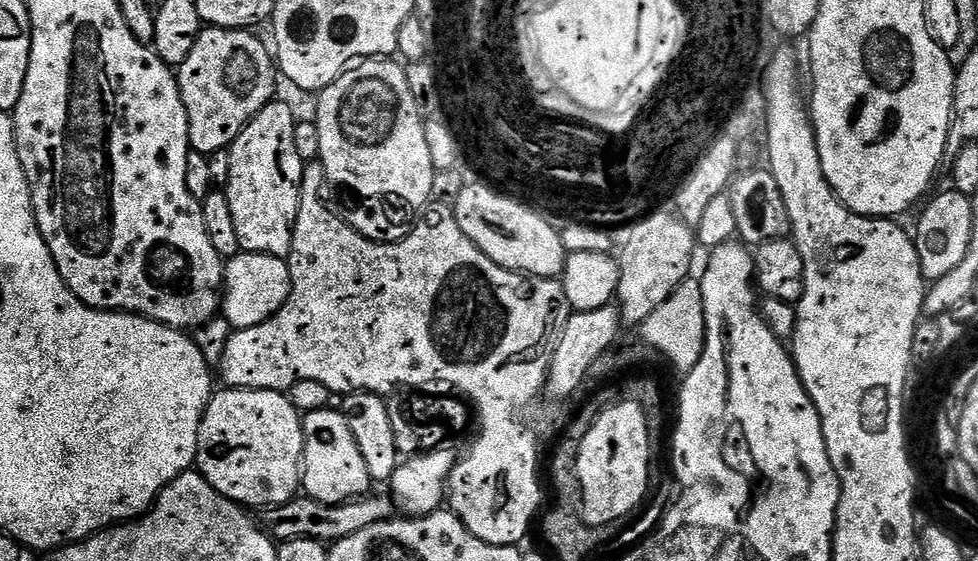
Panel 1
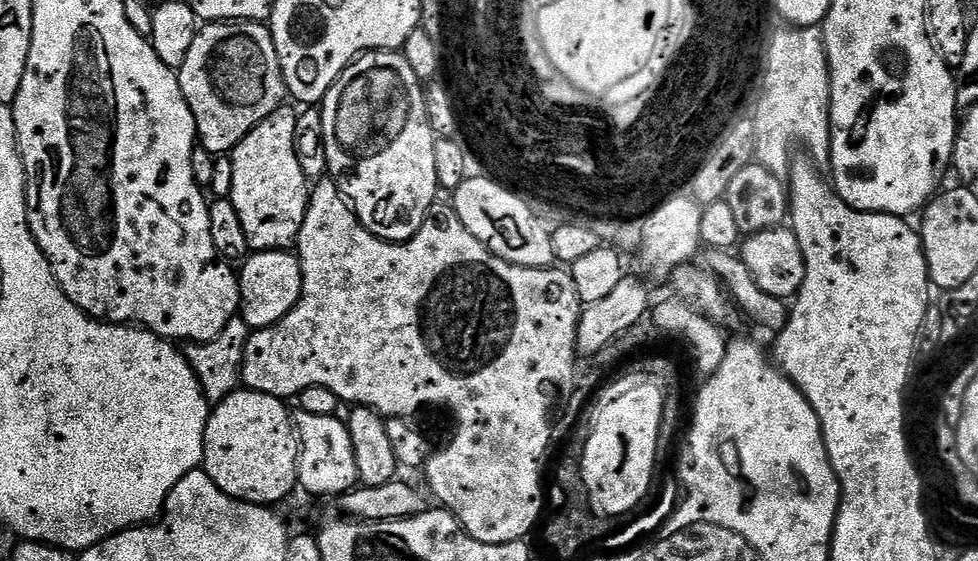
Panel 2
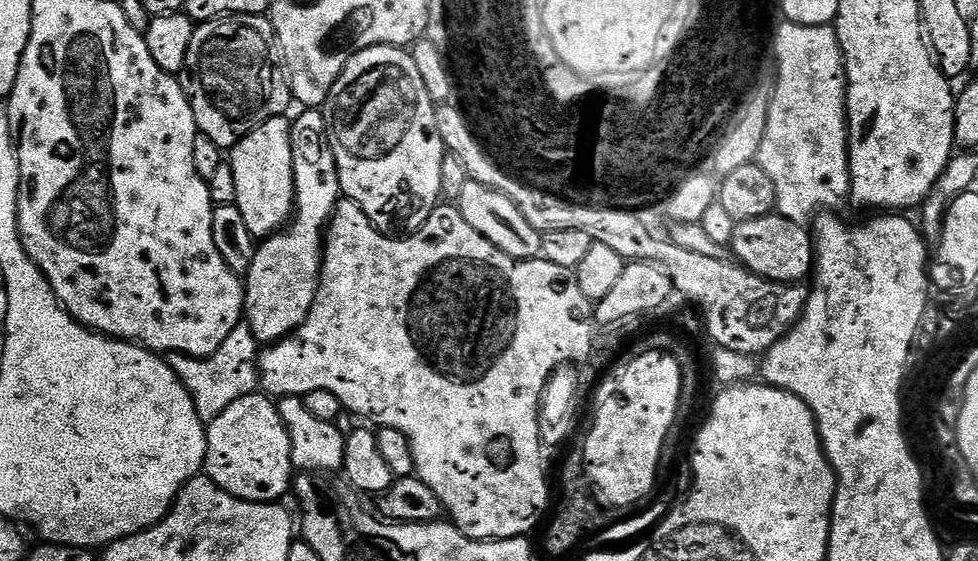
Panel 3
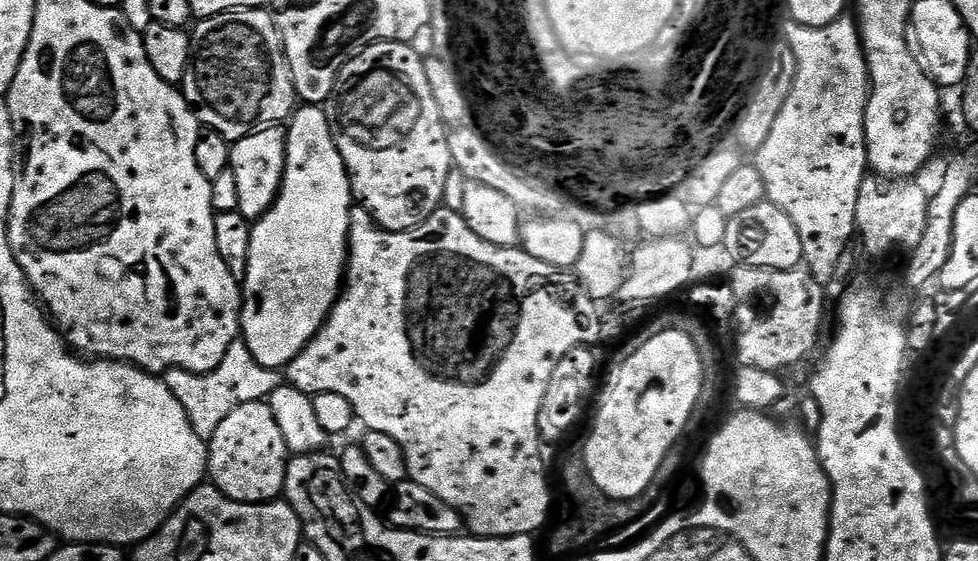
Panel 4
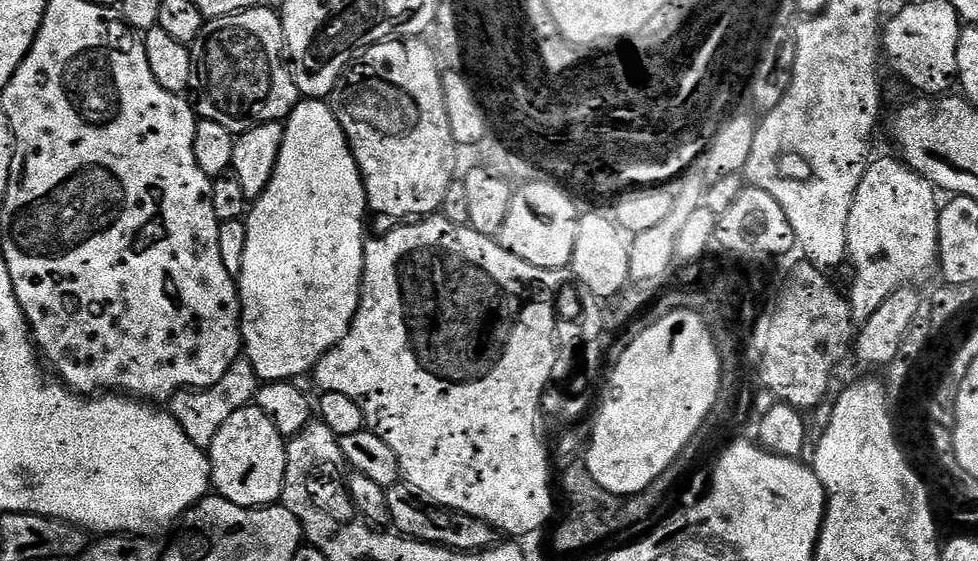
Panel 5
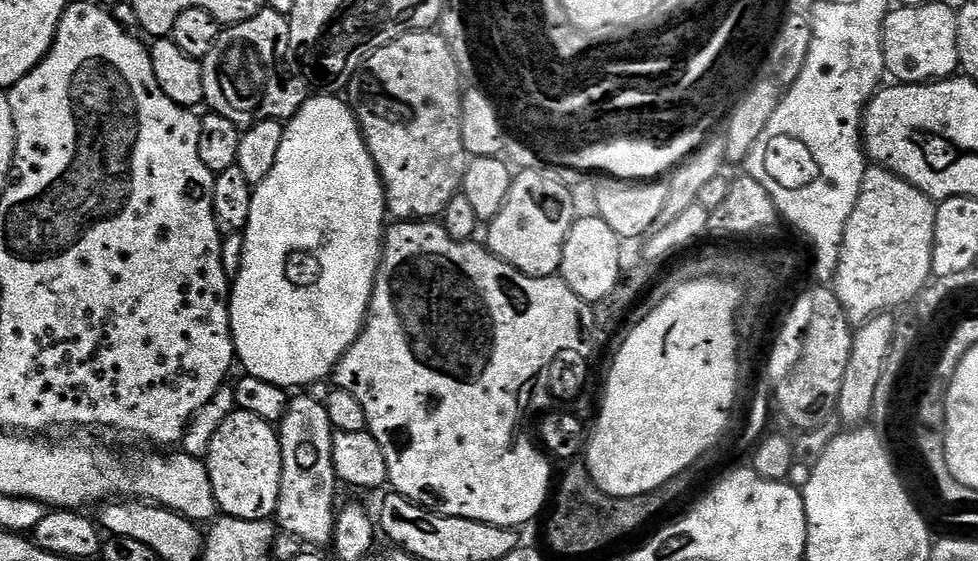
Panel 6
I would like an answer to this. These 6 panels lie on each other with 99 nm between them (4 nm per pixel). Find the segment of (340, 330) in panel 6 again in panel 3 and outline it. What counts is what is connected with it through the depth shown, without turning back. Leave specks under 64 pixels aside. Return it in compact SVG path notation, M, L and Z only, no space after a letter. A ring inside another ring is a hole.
M304 110L301 113L292 120L292 165L296 187L294 215L286 230L267 237L257 247L244 289L246 323L264 346L291 336L306 314L310 314L310 306L314 306L320 285L320 262L328 219L342 196L334 154L325 135L323 111Z

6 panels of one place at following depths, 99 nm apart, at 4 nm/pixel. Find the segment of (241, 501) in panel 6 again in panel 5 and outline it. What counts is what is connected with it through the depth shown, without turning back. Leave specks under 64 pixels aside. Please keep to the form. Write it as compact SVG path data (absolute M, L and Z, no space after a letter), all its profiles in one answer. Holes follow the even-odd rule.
M247 406L226 419L210 447L212 488L230 502L246 508L262 508L277 503L284 494L288 461L285 437L262 410Z

